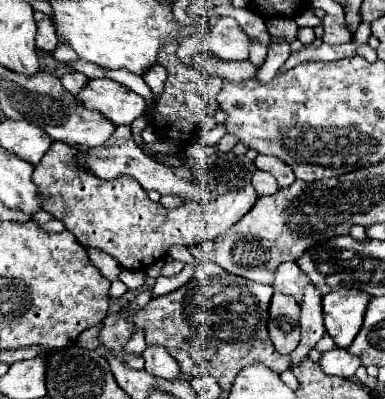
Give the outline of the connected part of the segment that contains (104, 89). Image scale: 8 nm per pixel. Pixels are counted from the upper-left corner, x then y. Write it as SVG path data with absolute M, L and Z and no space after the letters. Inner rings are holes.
M110 78L88 80L88 84L78 92L76 98L78 102L82 102L82 106L100 112L116 126L130 126L146 110L144 98Z

